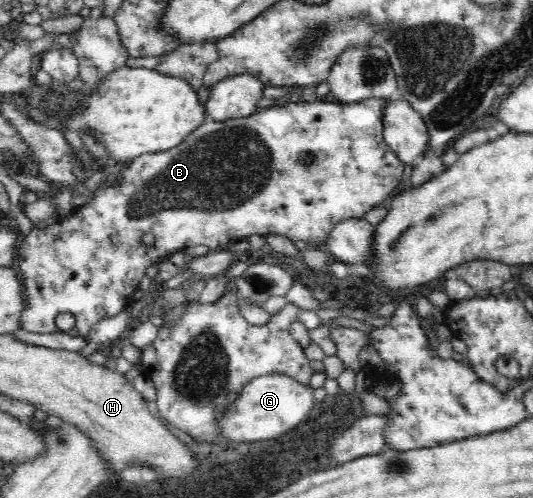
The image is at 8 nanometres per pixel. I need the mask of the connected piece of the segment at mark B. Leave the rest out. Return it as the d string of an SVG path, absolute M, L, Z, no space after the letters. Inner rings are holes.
M327 98L312 104L303 101L297 102L297 104L289 102L286 105L265 107L255 111L255 114L251 114L247 118L232 118L224 121L210 119L198 126L197 130L193 130L179 146L160 153L141 154L131 161L123 162L121 170L118 170L119 180L116 183L103 182L84 207L74 208L70 214L59 217L58 222L45 229L39 230L35 227L27 237L20 239L17 256L24 278L23 286L25 286L25 308L21 312L21 328L39 334L59 333L62 331L55 325L55 317L62 312L71 312L76 322L68 333L73 336L87 337L93 324L121 314L130 304L134 303L133 294L138 290L141 278L145 276L147 268L151 264L160 263L163 258L175 254L178 250L186 250L189 246L203 244L210 250L215 248L216 251L225 251L228 250L230 244L247 240L255 235L265 238L271 235L281 235L293 243L302 240L309 244L323 246L337 224L343 220L349 220L349 218L364 218L369 210L373 210L375 206L385 202L391 192L397 188L397 184L401 182L404 164L385 142L383 134L382 114L384 106L388 102L389 100L385 99L369 98L361 102L343 104L333 98ZM305 154L314 156L310 165L307 165L303 160ZM147 233L151 233L155 237L154 244L151 246L145 245L142 240Z

